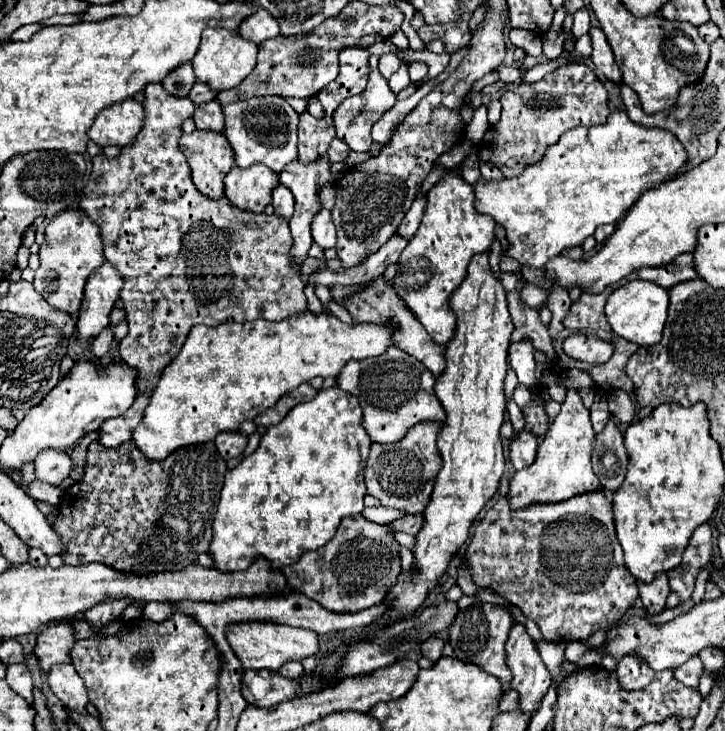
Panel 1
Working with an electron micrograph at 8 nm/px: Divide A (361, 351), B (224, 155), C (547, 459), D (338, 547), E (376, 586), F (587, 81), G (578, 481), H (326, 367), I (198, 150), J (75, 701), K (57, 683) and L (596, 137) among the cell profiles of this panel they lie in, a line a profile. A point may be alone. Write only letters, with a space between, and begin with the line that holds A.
A H
B I
C G
D E
F
J K
L

